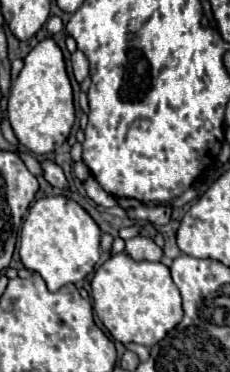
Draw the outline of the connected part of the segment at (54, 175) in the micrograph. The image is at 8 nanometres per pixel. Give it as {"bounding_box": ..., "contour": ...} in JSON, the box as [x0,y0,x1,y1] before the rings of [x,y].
{"bounding_box":[41,160,67,188],"contour":[[[43,160],[43,162],[41,162],[41,168],[43,168],[45,180],[47,180],[51,186],[55,186],[55,188],[65,188],[65,186],[67,186],[65,174],[63,174],[63,170],[61,170],[55,162]]]}

